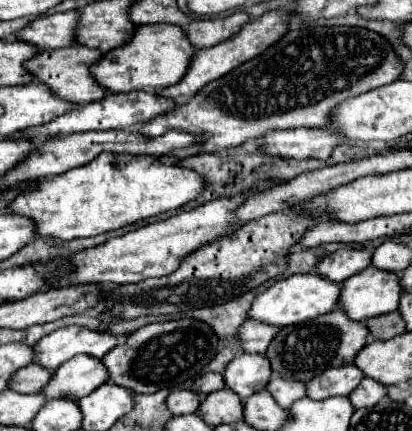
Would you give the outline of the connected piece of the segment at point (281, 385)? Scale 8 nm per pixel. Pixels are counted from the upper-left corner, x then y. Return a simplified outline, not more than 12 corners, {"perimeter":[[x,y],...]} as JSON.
{"perimeter":[[272,377],[266,387],[280,407],[306,397],[302,381]]}

